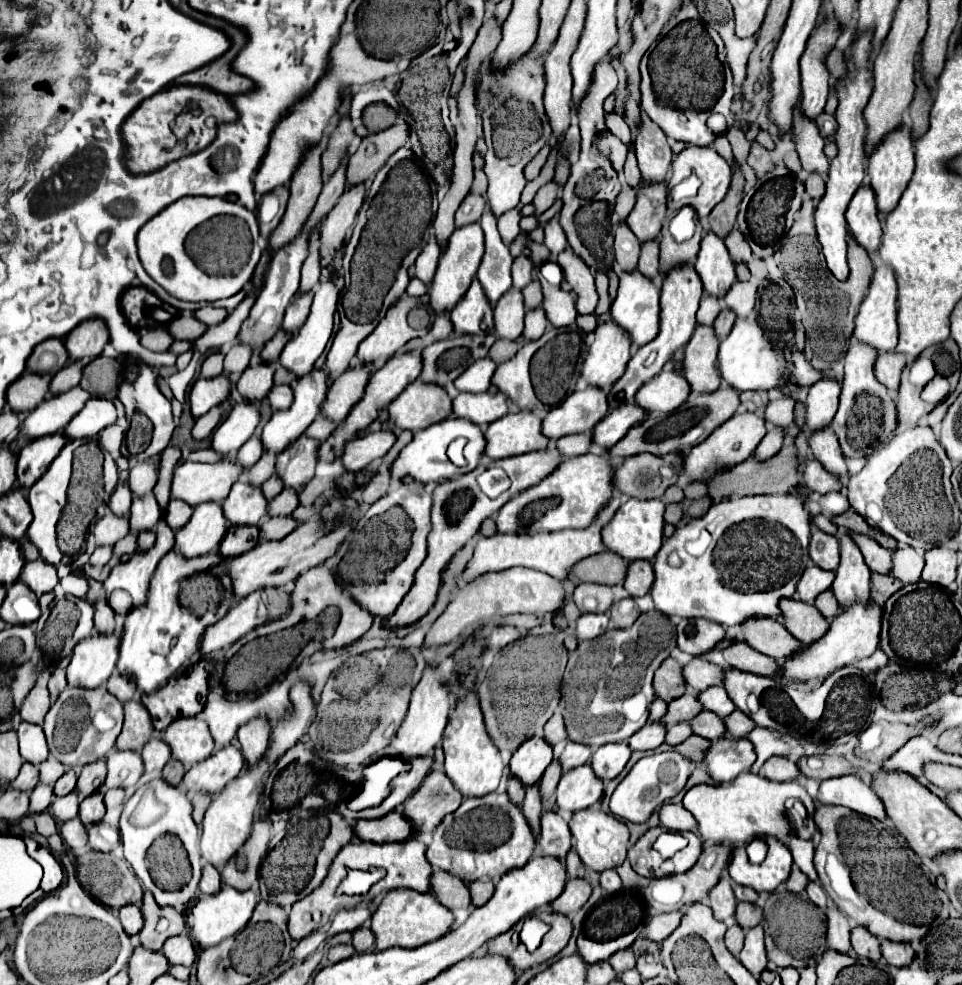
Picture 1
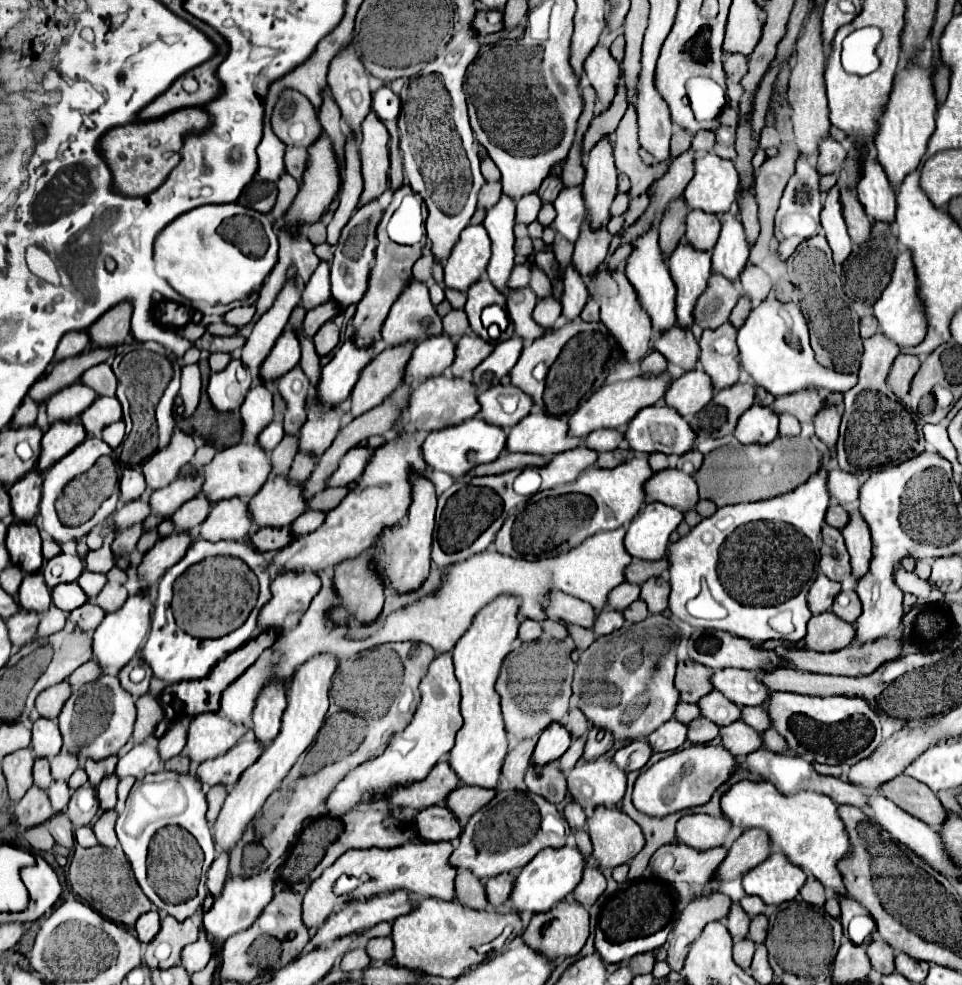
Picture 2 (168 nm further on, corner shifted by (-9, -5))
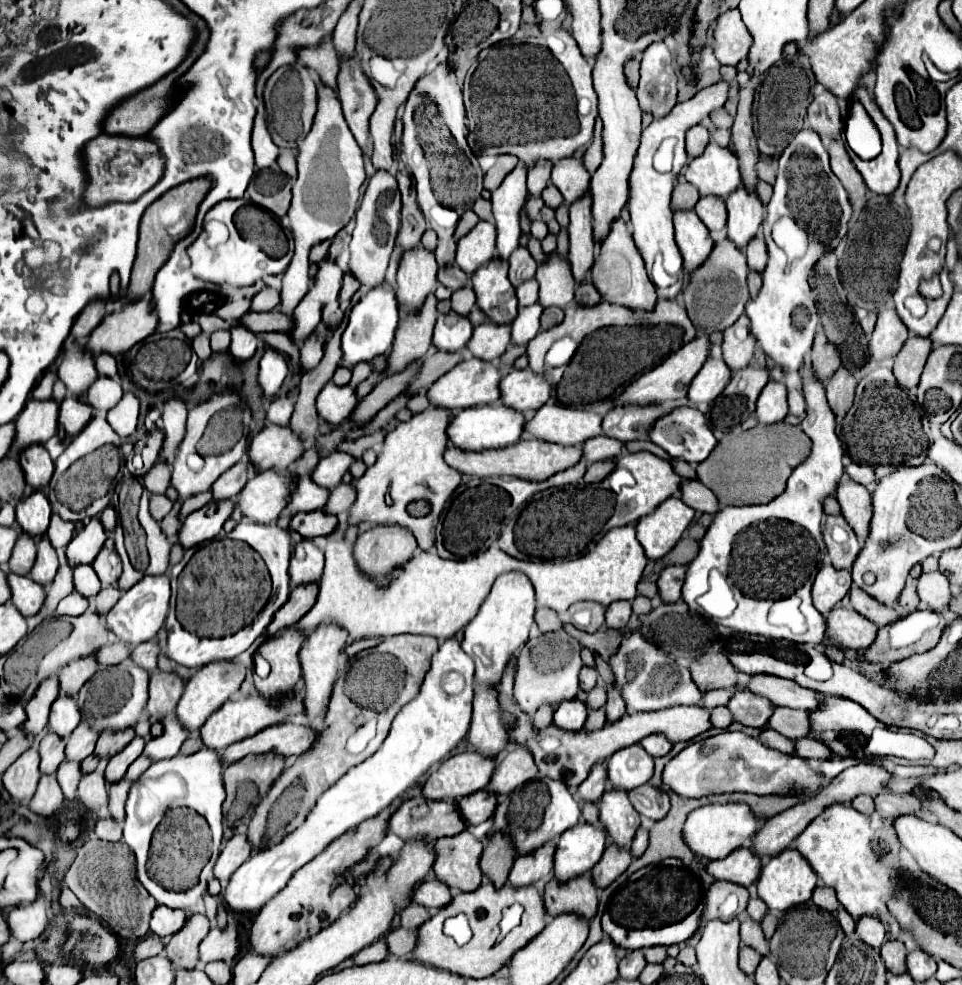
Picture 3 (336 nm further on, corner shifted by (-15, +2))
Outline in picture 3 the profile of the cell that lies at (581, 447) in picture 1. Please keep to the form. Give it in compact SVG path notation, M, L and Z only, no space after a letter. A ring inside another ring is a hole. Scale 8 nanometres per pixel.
M619 405L605 415L603 431L607 437L619 439L623 443L647 439L653 423L667 413L669 409L663 409L659 405Z

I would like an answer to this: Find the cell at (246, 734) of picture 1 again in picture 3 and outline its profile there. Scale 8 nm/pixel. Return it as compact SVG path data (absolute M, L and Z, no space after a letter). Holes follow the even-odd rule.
M287 627L279 635L271 635L261 643L259 653L271 663L271 673L267 679L261 679L257 675L253 677L257 691L265 695L269 701L279 701L285 693L293 691L297 681L301 679L301 665L297 653L303 641L303 631Z

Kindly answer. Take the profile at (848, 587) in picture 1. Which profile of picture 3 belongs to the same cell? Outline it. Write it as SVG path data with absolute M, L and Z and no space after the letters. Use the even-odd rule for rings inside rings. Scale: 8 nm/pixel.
M843 477L837 485L835 497L841 505L841 513L863 545L867 539L867 525L871 523L871 495L867 487Z

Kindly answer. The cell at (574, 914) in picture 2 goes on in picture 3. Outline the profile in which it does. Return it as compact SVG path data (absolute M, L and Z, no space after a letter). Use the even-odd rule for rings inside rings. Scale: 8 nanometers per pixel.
M589 873L579 875L579 879L569 879L567 883L559 883L557 879L547 881L543 899L551 917L575 911L585 919L591 919L597 911L597 887L593 885Z

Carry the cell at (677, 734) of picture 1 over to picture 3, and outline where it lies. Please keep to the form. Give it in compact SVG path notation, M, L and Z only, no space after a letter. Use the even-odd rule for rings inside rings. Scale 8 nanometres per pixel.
M715 707L711 711L711 723L713 723L713 727L727 729L731 725L731 721L733 721L733 717L731 717L731 711L727 707Z

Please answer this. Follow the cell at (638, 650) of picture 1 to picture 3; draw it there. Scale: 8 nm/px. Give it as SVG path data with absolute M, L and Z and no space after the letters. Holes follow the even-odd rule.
M639 631L629 633L619 651L609 659L609 665L615 673L617 687L621 689L627 701L627 713L643 711L661 711L671 705L699 705L703 693L691 679L687 667L679 667L671 655L663 655L651 641L643 639Z

